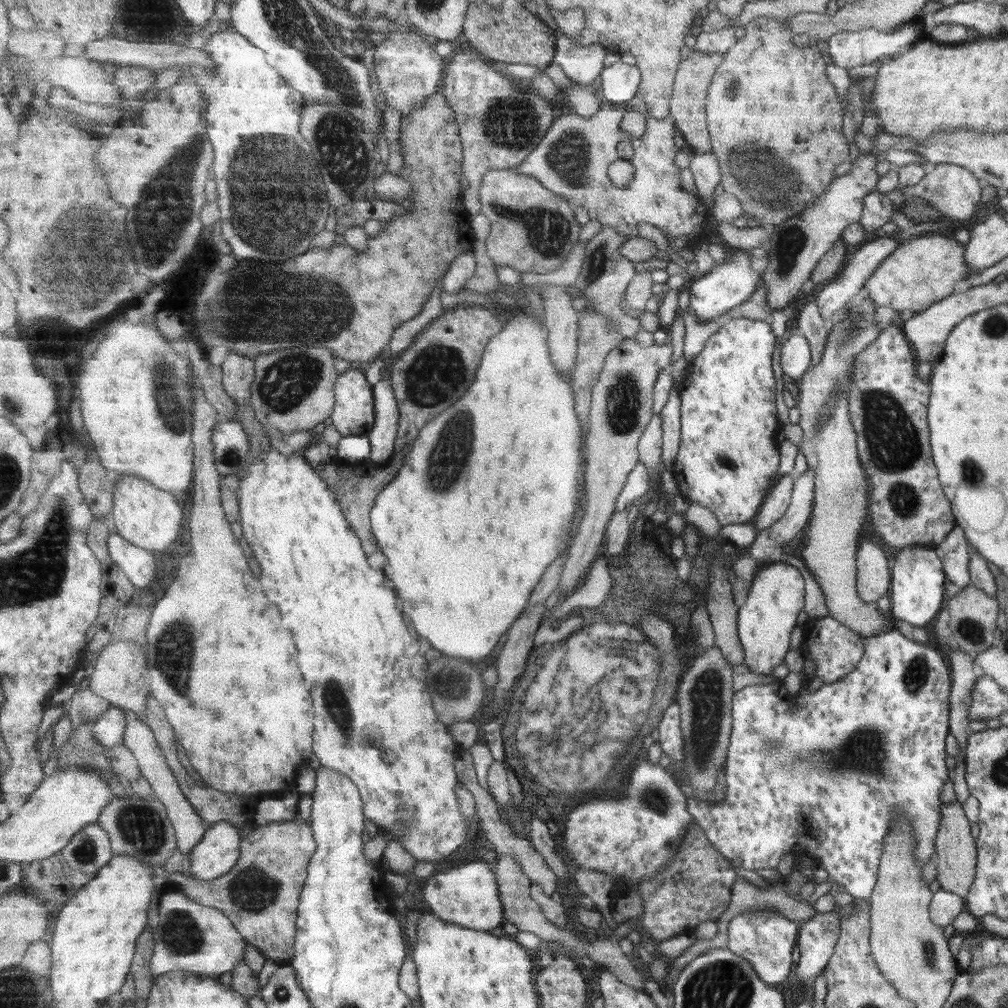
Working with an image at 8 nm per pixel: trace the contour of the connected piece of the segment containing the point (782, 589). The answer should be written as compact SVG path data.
M773 562L757 570L751 580L745 603L738 607L736 629L742 651L743 663L753 674L770 674L773 668L783 663L789 649L789 634L799 610L803 608L803 579L795 567Z

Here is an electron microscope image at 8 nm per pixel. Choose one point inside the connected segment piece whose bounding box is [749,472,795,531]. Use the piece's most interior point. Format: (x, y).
(774, 504)

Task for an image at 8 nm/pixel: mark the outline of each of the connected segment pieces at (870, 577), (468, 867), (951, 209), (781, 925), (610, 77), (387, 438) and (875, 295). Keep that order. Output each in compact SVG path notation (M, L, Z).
M863 541L856 551L855 588L863 602L875 602L887 594L890 585L887 558L879 546Z
M471 862L445 874L436 874L422 888L423 897L433 915L475 931L494 931L506 922L498 879L487 862Z
M935 164L928 167L925 176L919 182L911 186L901 186L900 189L906 197L917 196L927 200L933 209L945 217L963 222L978 210L982 186L982 183L963 167L956 164Z
M775 909L739 913L727 925L726 947L747 961L761 982L773 986L783 982L793 970L791 946L796 942L798 928L798 924L789 921Z
M617 61L602 73L603 99L609 105L623 106L640 95L641 69L635 64Z
M391 378L379 380L375 389L376 424L369 434L371 459L378 465L387 465L393 454L400 428L400 412Z
M933 232L932 234L915 236L904 243L898 243L893 252L886 256L878 267L874 268L871 276L862 284L862 288L867 291L866 297L870 298L872 304L877 307L889 306L889 308L898 312L911 310L911 312L918 313L926 309L931 303L949 296L953 292L955 283L968 277L967 274L969 274L970 268L963 260L963 251L964 246L955 241L951 235L946 238L944 234Z

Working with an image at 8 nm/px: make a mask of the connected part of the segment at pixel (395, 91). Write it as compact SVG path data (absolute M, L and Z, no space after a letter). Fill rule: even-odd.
M412 25L411 32L389 32L388 37L374 48L374 71L379 91L384 92L387 103L398 110L401 118L422 107L427 96L441 92L447 58L439 56L436 45L425 42Z

